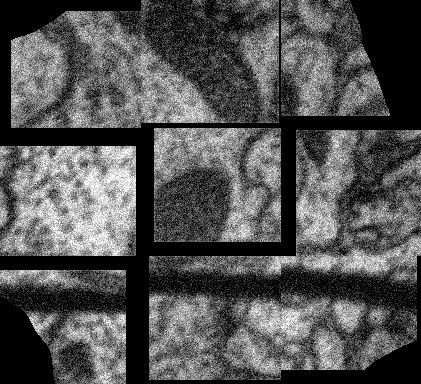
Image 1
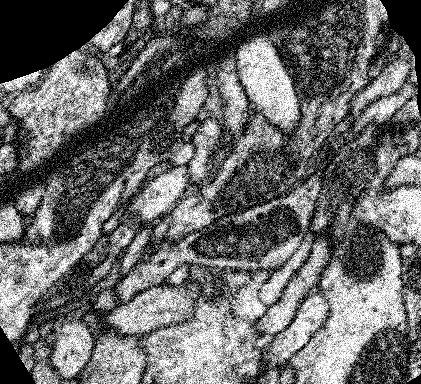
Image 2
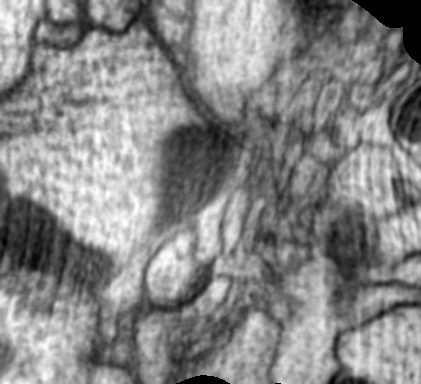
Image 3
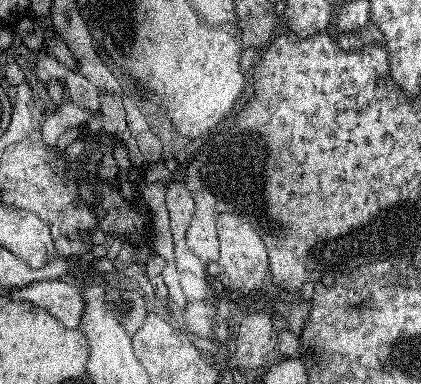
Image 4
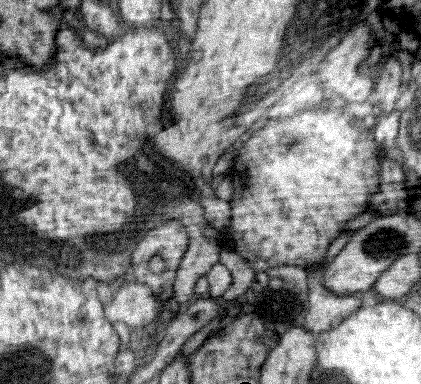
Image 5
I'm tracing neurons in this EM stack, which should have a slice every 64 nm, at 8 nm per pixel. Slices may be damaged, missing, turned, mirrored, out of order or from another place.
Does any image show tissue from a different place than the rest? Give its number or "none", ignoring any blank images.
2

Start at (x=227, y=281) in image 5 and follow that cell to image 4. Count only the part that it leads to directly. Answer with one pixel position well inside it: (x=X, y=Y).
(x=194, y=288)

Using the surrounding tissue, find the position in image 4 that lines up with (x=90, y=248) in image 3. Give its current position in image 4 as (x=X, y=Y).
(x=329, y=236)

